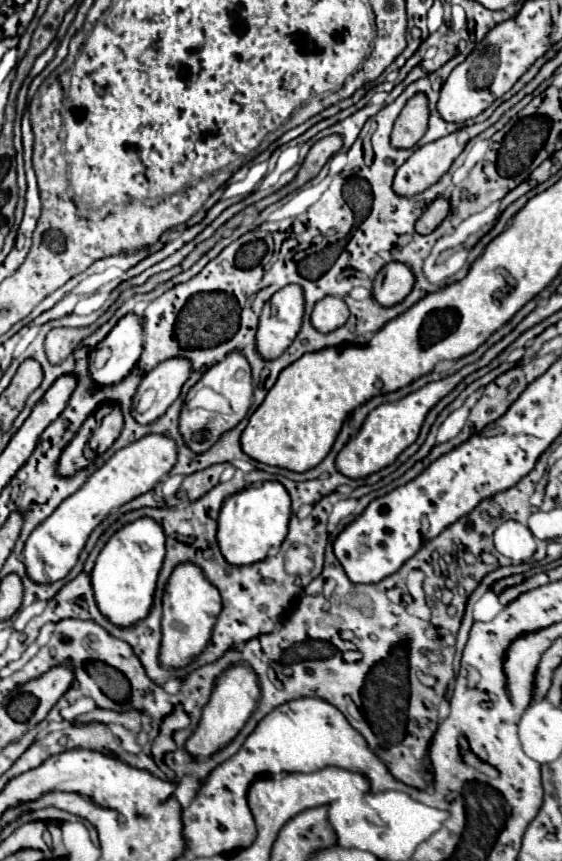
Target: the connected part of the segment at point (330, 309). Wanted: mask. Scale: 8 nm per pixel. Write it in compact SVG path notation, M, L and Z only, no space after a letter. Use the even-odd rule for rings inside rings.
M325 296L323 300L319 300L311 312L311 324L319 330L319 332L333 332L339 326L343 326L349 318L349 308L347 304L337 298L337 296Z

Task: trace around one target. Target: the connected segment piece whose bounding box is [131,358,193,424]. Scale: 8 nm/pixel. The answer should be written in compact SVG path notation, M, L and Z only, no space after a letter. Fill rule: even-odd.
M185 358L163 360L161 364L157 364L157 368L153 368L153 370L141 380L133 398L131 415L135 416L135 420L137 420L139 424L151 424L151 422L155 422L155 420L157 420L161 414L165 414L165 410L179 398L181 386L189 380L191 372L193 372L193 366L191 366L189 360L185 360Z

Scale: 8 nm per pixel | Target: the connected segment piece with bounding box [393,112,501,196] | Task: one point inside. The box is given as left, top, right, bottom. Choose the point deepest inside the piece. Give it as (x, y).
(428, 163)

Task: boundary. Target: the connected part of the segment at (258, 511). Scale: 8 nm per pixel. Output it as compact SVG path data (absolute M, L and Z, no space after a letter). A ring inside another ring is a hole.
M263 482L259 486L243 488L241 492L235 492L229 496L221 508L219 514L219 530L217 530L217 542L221 548L221 554L229 564L255 564L263 558L267 558L269 552L277 550L285 536L287 536L287 524L291 516L291 498L283 484L279 482Z

